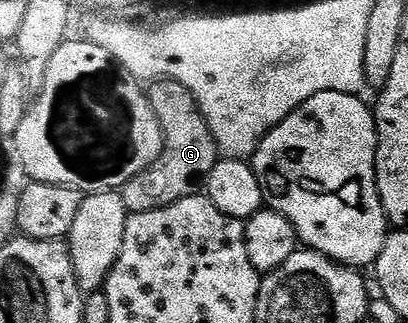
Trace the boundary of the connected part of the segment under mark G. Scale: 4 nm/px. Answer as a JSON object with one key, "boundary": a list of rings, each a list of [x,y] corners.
{"boundary":[[[157,77],[147,84],[146,94],[164,129],[164,148],[145,171],[119,190],[126,209],[133,215],[169,207],[197,194],[218,162],[214,137],[186,85],[167,77]]]}

